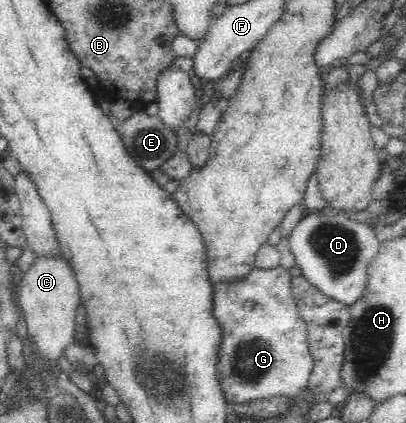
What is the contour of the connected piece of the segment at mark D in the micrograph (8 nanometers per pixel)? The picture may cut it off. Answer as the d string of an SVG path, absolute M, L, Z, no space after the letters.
M327 211L300 219L287 240L295 256L295 266L302 270L303 277L322 294L350 306L364 294L368 263L379 251L376 235L369 223Z

